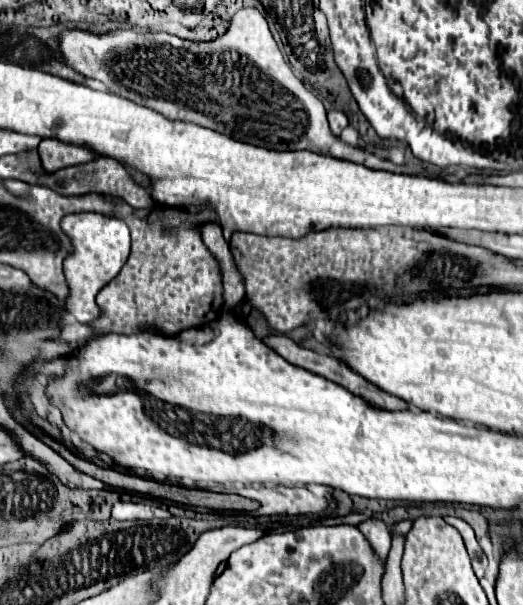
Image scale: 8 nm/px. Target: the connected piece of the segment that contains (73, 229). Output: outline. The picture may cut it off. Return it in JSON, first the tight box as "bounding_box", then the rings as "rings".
{"bounding_box":[60,212,130,324],"rings":[[[102,212],[68,214],[60,220],[60,228],[72,242],[72,252],[64,258],[64,276],[70,288],[64,300],[64,308],[78,322],[86,324],[90,320],[96,320],[96,316],[100,314],[100,308],[96,308],[94,302],[98,290],[108,284],[108,280],[114,278],[126,262],[126,256],[130,252],[130,230],[126,228],[126,222],[120,216]]]}

